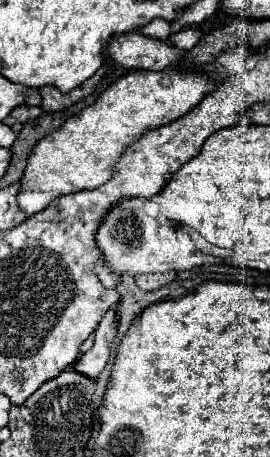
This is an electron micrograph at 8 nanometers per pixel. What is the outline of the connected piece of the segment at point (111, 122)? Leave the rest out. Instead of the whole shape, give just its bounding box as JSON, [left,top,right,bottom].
[16,67,214,215]

